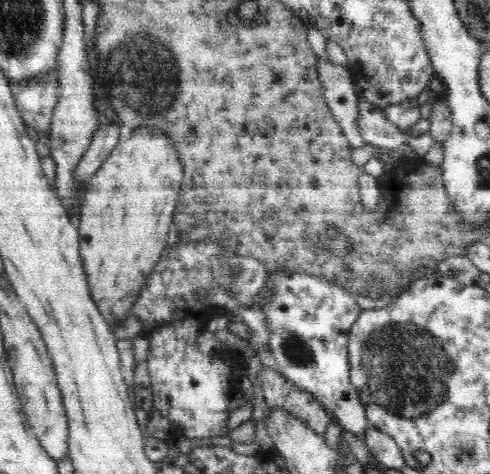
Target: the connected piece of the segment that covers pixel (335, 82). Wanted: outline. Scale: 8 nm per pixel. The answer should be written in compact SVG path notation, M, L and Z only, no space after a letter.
M318 58L318 75L324 97L336 123L341 126L352 148L366 145L360 134L359 97L355 93L348 67Z

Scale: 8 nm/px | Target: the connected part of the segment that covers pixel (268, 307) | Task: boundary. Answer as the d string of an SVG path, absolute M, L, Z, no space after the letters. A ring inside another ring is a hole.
M291 268L272 272L268 280L270 298L261 308L267 316L271 330L269 351L276 359L279 371L302 391L308 391L325 406L338 420L342 430L354 436L364 438L369 424L367 423L364 405L359 399L355 386L350 382L348 339L349 330L360 314L356 296L346 292L341 286L328 282L321 276L312 276L305 272L294 272Z

